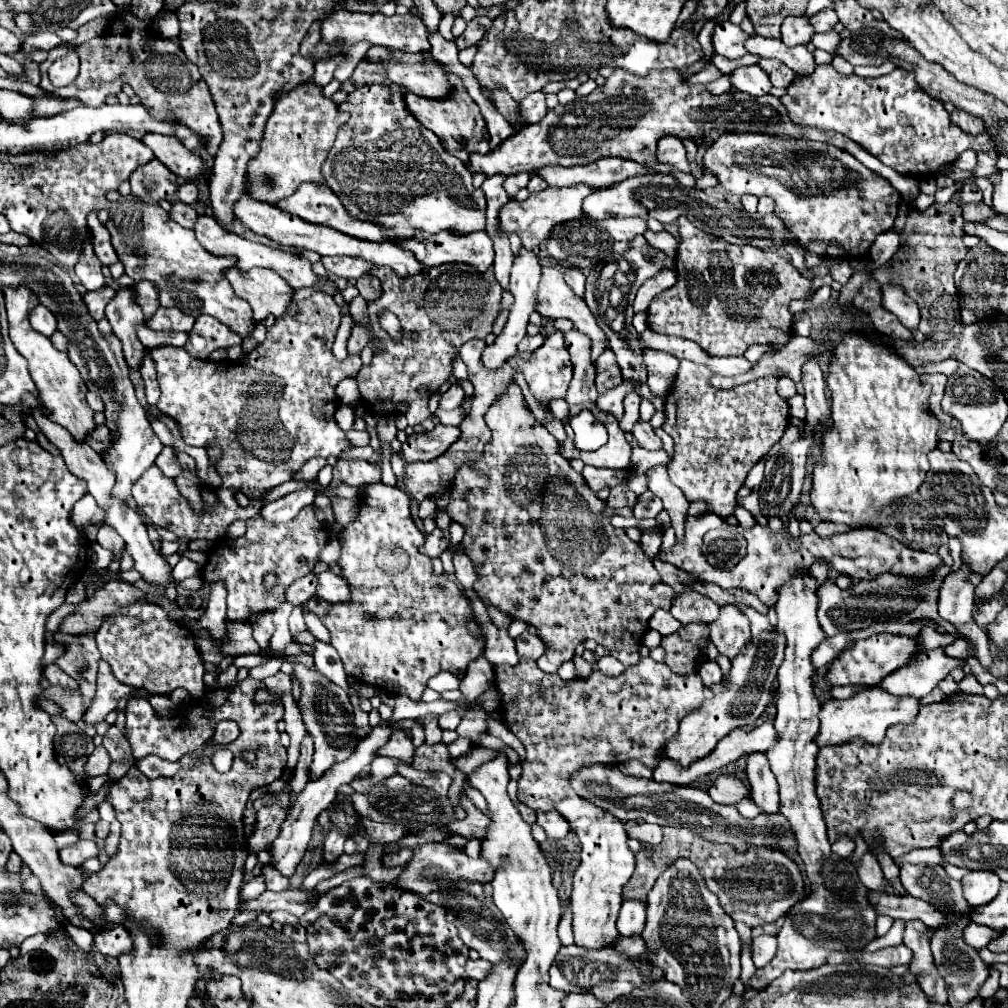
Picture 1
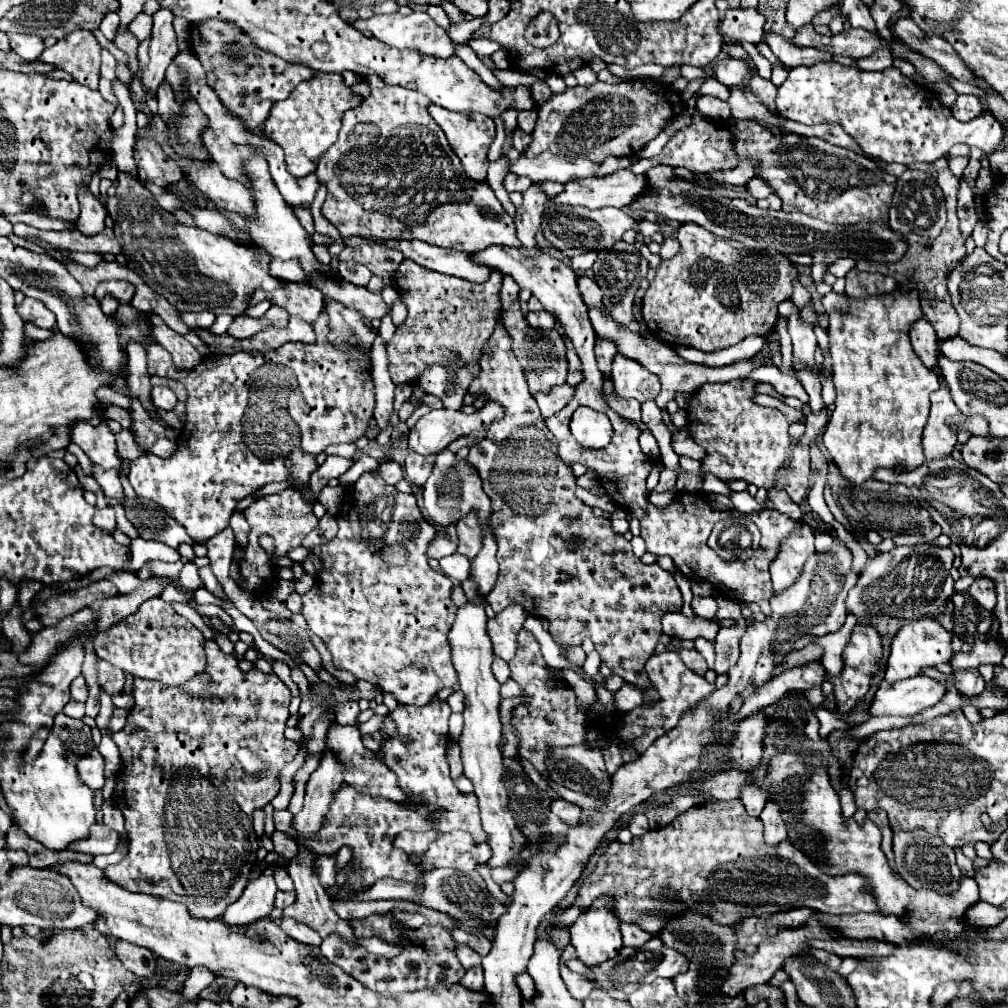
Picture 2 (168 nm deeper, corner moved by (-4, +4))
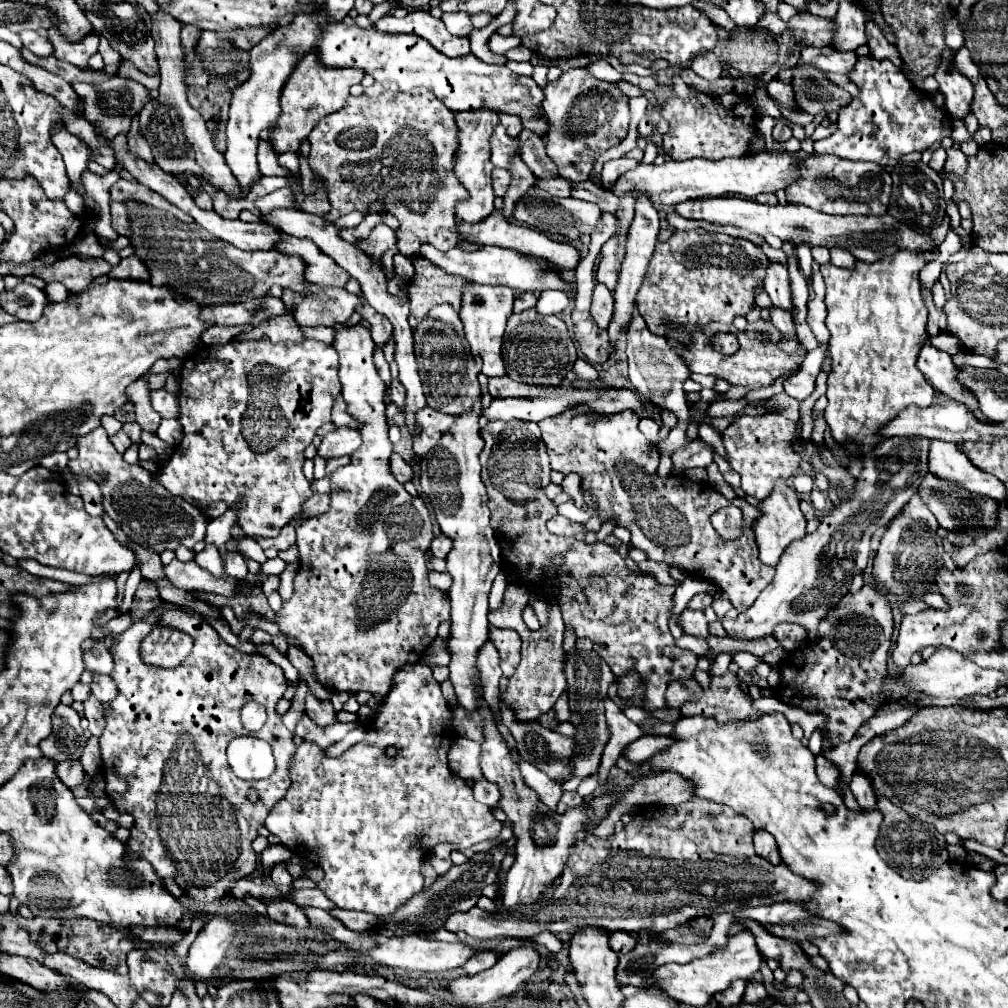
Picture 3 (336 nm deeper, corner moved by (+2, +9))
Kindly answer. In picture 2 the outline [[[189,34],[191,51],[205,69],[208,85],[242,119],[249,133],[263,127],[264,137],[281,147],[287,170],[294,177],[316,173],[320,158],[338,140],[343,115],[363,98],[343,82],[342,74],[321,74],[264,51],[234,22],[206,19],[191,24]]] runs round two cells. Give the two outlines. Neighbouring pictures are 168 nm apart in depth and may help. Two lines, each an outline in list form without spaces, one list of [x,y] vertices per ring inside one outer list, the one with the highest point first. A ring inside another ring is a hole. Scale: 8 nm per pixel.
[[[206,19],[191,24],[189,34],[191,51],[205,69],[208,85],[222,103],[242,119],[241,122],[248,127],[250,134],[254,129],[264,126],[274,103],[287,99],[296,86],[319,72],[307,65],[289,63],[278,55],[258,48],[234,22]]]
[[[318,72],[296,86],[287,99],[274,103],[263,126],[264,137],[281,147],[287,170],[294,177],[316,173],[320,158],[338,140],[343,115],[359,106],[362,98],[343,82],[342,74]]]

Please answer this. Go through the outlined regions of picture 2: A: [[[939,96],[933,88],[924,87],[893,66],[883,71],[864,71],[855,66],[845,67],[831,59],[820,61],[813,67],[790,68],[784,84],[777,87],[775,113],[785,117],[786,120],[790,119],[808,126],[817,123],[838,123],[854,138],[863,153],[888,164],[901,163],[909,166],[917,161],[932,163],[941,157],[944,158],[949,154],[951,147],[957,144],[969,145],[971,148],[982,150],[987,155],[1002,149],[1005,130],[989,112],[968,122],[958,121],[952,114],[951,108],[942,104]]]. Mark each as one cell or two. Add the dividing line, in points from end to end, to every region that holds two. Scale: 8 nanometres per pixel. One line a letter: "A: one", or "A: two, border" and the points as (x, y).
A: one

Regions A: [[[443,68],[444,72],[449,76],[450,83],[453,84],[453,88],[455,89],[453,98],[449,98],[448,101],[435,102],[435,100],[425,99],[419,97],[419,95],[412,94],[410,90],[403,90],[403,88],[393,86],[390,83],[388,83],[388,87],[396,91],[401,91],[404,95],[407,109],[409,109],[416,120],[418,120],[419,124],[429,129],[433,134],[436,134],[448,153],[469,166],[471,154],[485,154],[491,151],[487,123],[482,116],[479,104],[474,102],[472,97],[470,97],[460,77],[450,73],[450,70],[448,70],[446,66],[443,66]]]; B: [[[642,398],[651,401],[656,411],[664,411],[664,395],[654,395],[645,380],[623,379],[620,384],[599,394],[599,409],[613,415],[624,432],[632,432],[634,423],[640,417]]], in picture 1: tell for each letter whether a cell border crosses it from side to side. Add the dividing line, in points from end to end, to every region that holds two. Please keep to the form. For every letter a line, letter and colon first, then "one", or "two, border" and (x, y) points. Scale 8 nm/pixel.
A: one
B: two, border (641, 398), (638, 393), (631, 391), (623, 399), (624, 412), (620, 422)

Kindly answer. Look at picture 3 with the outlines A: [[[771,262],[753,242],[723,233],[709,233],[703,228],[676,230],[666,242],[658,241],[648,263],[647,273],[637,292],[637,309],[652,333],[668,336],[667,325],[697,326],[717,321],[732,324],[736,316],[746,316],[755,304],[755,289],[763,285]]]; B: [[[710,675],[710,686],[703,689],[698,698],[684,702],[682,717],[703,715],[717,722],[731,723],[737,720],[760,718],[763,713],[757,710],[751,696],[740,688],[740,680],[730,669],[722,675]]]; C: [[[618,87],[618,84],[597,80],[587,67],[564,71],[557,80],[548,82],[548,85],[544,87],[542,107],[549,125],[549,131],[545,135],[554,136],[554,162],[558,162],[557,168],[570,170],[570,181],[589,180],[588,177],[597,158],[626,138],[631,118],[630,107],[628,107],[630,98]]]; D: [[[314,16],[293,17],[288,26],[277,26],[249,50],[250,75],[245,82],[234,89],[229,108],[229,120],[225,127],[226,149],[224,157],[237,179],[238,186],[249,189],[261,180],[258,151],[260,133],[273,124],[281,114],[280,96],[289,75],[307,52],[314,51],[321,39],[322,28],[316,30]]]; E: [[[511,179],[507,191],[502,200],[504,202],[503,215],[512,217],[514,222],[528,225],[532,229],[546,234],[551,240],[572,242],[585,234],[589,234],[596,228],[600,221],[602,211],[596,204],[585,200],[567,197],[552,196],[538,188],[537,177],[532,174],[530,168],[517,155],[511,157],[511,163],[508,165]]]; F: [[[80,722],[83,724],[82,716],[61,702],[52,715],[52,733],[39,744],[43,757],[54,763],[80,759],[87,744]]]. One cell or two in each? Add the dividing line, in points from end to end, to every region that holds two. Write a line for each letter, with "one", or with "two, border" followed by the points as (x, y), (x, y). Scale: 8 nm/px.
A: one
B: one
C: one
D: one
E: two, border (536, 185), (515, 204), (512, 217)
F: one

